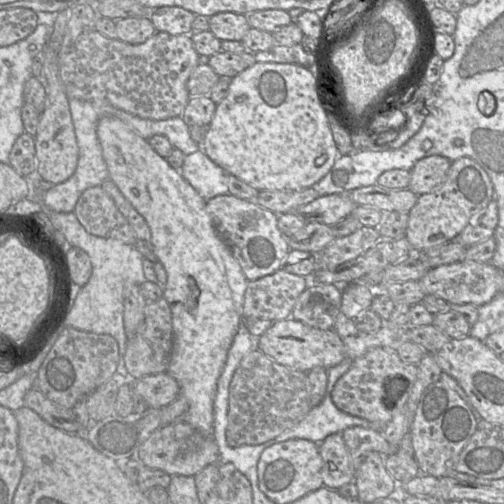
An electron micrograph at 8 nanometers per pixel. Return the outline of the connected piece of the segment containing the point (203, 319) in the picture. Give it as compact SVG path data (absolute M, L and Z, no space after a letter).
M116 117L101 118L97 125L97 136L108 167L108 179L116 184L123 196L145 218L151 230L155 253L167 272L163 297L171 309L173 348L166 372L177 381L180 396L189 403L185 422L205 435L213 435L218 379L225 367L232 339L243 322L248 280L230 247L216 231L207 211L207 201L151 147L148 140Z

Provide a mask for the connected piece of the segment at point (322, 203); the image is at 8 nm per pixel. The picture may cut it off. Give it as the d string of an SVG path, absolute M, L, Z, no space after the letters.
M347 193L320 196L314 201L298 208L296 212L306 223L317 222L333 226L351 215L356 205Z

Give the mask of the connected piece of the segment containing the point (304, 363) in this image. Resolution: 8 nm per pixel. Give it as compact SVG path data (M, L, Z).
M291 317L274 322L266 332L256 338L255 349L260 350L280 365L302 372L313 369L328 370L346 358L343 342L333 328L319 330Z

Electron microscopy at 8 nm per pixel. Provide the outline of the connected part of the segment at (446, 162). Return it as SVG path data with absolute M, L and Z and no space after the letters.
M439 155L419 160L410 170L408 189L418 196L434 191L445 181L451 163L449 159Z

